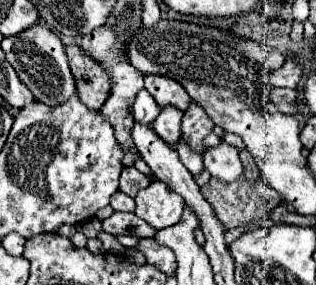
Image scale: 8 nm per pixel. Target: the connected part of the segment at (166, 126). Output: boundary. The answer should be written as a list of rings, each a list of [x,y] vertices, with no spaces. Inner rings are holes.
[[[166,107],[152,123],[152,129],[160,139],[170,143],[170,147],[176,147],[176,143],[180,141],[180,119],[182,119],[182,111],[174,107]]]

